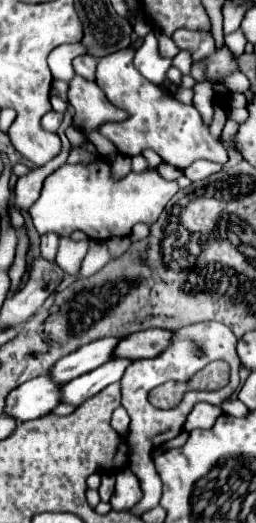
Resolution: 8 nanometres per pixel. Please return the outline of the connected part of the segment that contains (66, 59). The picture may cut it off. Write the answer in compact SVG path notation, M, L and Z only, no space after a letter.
M80 43L54 47L48 55L48 67L54 79L72 79L72 59L82 53L86 53L86 47Z

